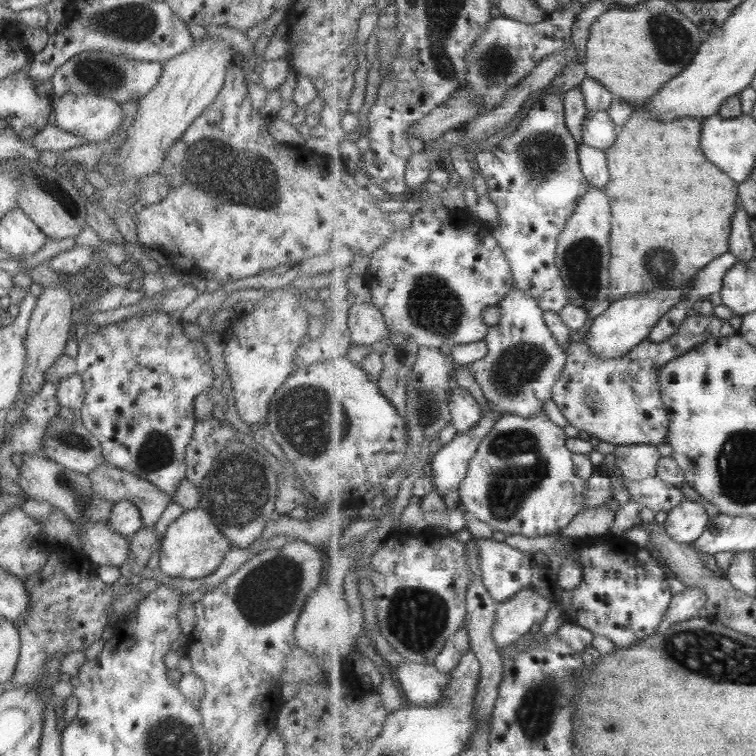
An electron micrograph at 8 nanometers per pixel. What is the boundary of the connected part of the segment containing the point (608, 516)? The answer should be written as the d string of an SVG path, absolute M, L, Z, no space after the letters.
M607 507L583 509L569 526L557 534L572 539L608 536L615 517L616 511Z

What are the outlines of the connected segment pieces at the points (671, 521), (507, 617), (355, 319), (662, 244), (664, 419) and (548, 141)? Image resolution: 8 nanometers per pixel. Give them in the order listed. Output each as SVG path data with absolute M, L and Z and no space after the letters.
M685 499L668 512L664 525L671 538L677 542L693 544L711 523L712 519L702 499Z
M524 589L502 602L496 616L494 639L502 650L529 635L535 624L542 625L552 608L549 595Z
M361 295L354 299L349 320L354 345L374 348L383 338L390 338L384 315Z
M645 110L636 111L633 117L619 131L617 140L613 146L606 150L608 165L610 168L610 181L604 188L611 198L611 206L613 206L613 214L615 214L615 222L613 222L613 232L611 232L611 252L613 252L613 260L610 264L610 303L615 303L623 297L631 294L639 294L640 292L648 292L651 290L663 290L666 287L679 288L688 286L689 279L693 279L698 272L714 261L715 258L725 254L730 250L730 238L732 235L733 214L738 212L740 207L739 185L735 190L735 181L731 180L730 175L721 172L715 163L707 160L706 155L702 151L702 122L705 119L699 118L683 118L671 122L661 122L651 117L651 112Z
M690 313L677 334L666 342L655 343L648 338L621 358L595 355L585 338L567 348L566 369L555 384L553 400L573 427L600 441L615 446L659 446L666 443L671 424L659 383L662 369L670 360L688 354L695 346L703 345L713 337L727 338L737 334L739 331L735 331L729 320L721 320L713 314Z
M552 93L544 96L541 104L530 109L514 132L498 142L497 148L481 150L476 155L476 162L486 181L487 194L500 212L499 225L492 229L491 234L503 247L514 274L516 288L535 298L544 312L551 310L560 314L571 304L571 297L558 267L558 242L576 211L578 200L593 187L582 171L578 139L566 123L564 96Z

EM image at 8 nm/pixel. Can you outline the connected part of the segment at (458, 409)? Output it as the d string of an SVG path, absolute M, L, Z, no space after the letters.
M455 385L449 406L452 424L459 433L473 428L481 420L481 404L467 389Z

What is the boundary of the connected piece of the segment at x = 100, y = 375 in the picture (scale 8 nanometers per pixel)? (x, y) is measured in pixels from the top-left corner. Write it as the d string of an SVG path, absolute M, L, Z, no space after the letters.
M154 312L147 315L134 315L131 318L119 320L114 324L107 324L107 326L98 327L97 332L93 334L84 335L78 343L77 356L74 361L77 364L76 374L82 381L82 403L79 409L80 416L78 417L82 425L94 436L101 447L103 460L115 468L131 473L153 486L156 486L161 492L168 496L168 500L172 500L172 496L176 486L181 480L185 478L186 462L184 461L185 448L191 440L191 433L196 421L193 412L193 399L196 394L209 392L212 387L215 376L213 375L211 366L209 366L209 356L207 355L207 346L201 344L200 340L191 340L183 332L181 322L179 320L172 320L167 313Z

